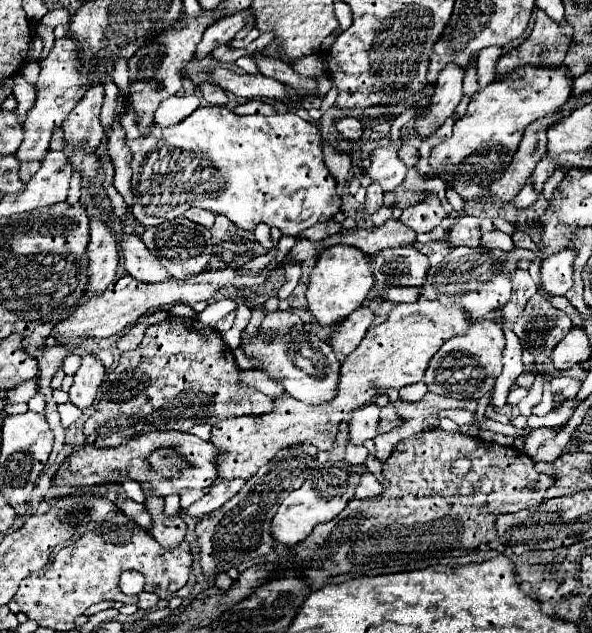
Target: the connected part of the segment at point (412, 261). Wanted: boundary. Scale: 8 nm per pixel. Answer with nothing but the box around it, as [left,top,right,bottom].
[371,246,429,298]

